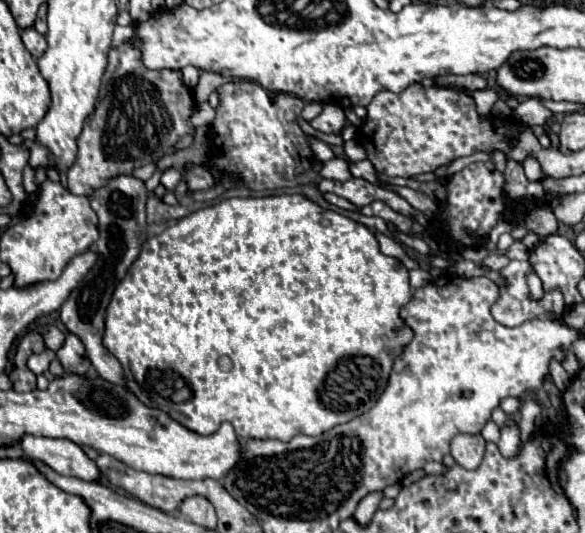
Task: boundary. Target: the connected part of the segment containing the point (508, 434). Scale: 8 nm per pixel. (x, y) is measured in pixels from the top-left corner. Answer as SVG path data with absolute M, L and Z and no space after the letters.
M515 420L515 424L501 428L501 438L499 438L497 446L505 458L513 458L517 454L517 450L519 450L519 424L517 424L517 420Z

